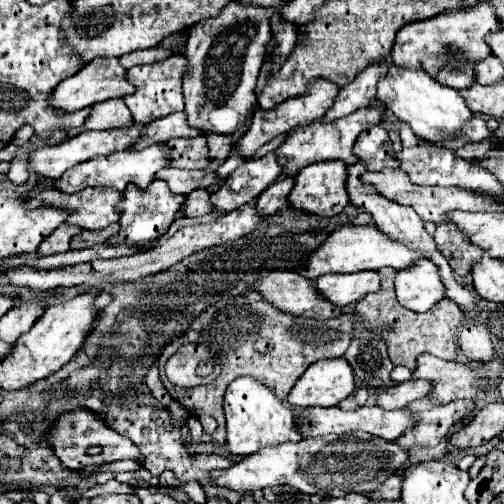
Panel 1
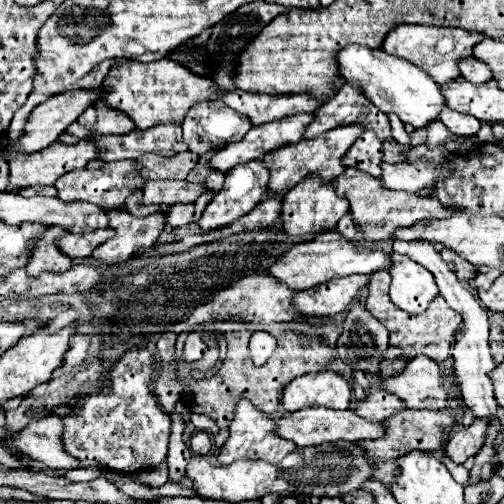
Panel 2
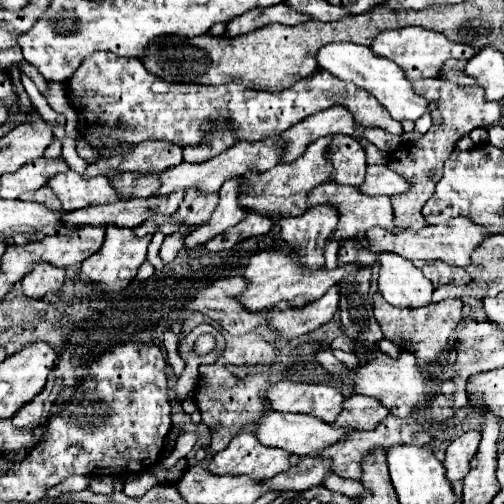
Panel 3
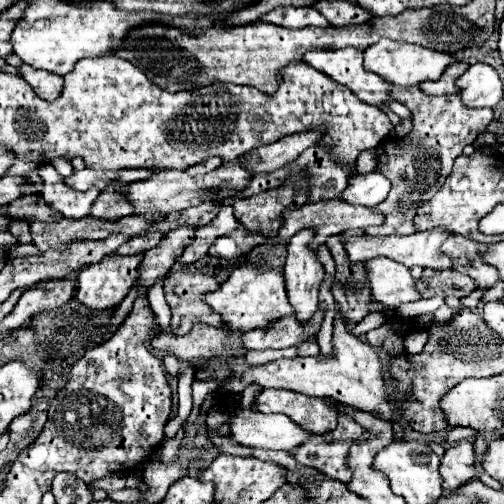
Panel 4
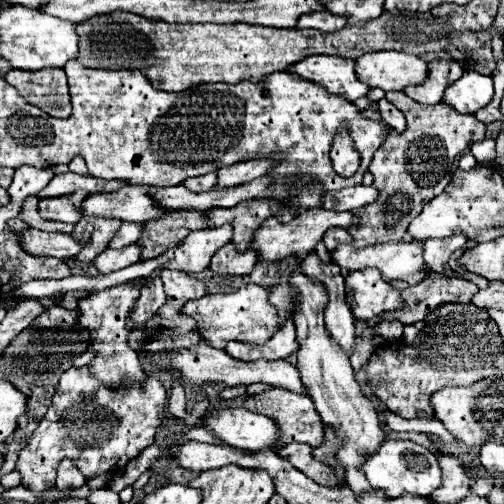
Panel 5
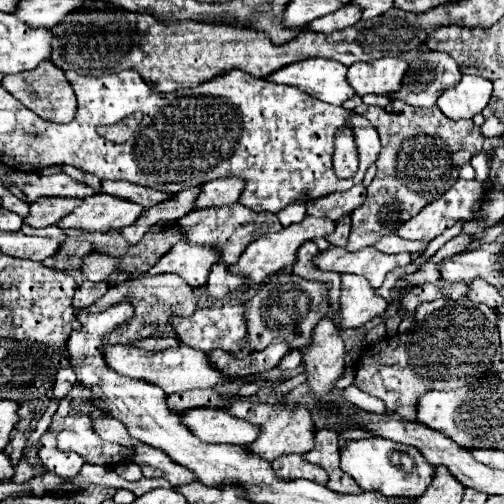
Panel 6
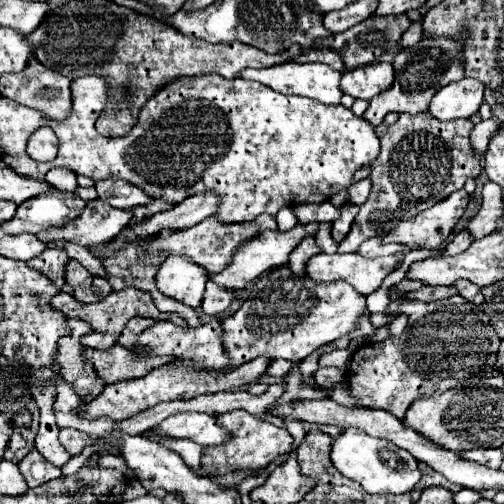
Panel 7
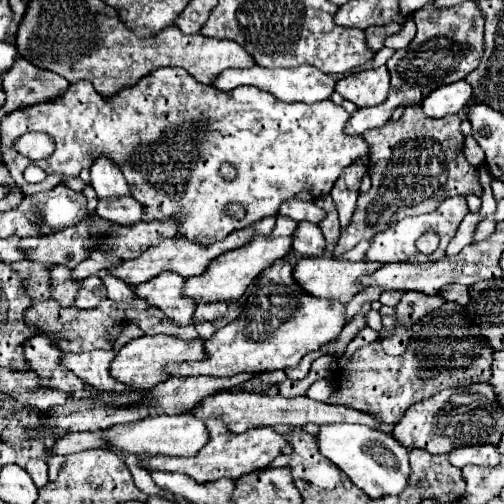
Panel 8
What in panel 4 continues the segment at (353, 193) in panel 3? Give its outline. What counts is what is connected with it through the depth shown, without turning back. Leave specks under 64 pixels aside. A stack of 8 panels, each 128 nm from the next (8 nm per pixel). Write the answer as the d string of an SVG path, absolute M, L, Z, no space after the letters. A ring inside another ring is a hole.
M322 200L320 204L304 204L304 208L296 208L296 210L284 210L282 212L282 228L278 230L278 244L288 244L288 238L292 238L296 232L300 232L302 228L310 228L314 232L314 238L310 240L310 248L316 250L320 244L324 244L324 240L332 234L340 234L348 228L368 228L368 226L378 226L384 222L382 214L376 214L372 208L364 208L364 206L352 206L352 204L344 204L342 200Z

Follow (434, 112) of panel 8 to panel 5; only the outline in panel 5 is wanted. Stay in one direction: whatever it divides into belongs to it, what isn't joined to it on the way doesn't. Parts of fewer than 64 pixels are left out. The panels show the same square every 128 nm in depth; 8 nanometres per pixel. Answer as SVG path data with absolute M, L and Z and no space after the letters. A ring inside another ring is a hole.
M464 72L460 80L446 88L442 100L460 114L474 114L476 110L490 104L492 96L494 84L490 76L478 72Z

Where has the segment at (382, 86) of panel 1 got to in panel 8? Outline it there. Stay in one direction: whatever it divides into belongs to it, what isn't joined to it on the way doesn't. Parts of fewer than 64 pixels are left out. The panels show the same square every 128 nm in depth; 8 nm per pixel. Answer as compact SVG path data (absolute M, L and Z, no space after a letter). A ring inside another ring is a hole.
M302 64L296 68L260 68L260 66L228 68L220 76L216 76L210 84L222 92L230 92L232 88L238 88L238 86L256 86L264 92L270 92L272 96L276 96L282 102L308 102L308 104L312 104L312 102L322 102L322 100L330 98L334 92L336 80L332 76L320 72L318 68Z

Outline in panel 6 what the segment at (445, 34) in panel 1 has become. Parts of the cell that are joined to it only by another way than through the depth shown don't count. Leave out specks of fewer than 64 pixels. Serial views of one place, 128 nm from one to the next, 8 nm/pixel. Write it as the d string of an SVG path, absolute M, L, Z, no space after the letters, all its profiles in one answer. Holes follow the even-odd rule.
M380 58L370 64L354 64L348 68L348 84L358 96L364 94L388 94L400 88L400 80L408 64L400 58Z

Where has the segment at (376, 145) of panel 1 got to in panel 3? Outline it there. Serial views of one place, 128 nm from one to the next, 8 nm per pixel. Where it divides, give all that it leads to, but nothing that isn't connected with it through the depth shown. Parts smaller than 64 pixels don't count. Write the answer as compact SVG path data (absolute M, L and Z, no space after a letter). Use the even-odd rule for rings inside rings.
M334 136L328 146L328 160L334 166L330 182L344 186L360 186L366 172L364 148L352 136Z

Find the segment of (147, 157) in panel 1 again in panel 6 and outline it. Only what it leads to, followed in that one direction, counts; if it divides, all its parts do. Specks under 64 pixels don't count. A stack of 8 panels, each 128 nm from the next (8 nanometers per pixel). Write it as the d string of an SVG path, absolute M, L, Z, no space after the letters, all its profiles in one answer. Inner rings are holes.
M40 198L30 204L30 212L24 222L32 228L52 226L80 206L80 202L80 198Z

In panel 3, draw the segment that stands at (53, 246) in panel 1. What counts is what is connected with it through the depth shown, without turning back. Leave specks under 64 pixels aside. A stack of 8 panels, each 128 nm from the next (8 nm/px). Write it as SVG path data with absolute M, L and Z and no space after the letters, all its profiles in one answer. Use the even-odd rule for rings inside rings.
M36 264L36 268L22 280L22 294L30 300L42 300L48 292L58 292L64 284L66 272L50 264Z

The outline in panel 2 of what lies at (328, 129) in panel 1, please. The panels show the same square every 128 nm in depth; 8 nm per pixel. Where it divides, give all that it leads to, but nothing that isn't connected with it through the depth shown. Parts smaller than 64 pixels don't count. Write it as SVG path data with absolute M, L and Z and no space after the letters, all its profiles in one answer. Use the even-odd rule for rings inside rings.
M354 124L354 126L342 126L342 128L334 128L330 132L324 132L318 138L314 138L314 140L300 140L296 144L288 144L288 146L282 146L282 148L266 154L262 158L262 162L270 170L268 194L284 196L288 190L292 190L306 176L320 176L320 180L324 180L324 182L334 180L336 176L340 176L340 172L344 172L344 168L340 164L342 156L348 152L348 148L352 146L352 142L362 132L364 132L364 128L360 128L358 124Z

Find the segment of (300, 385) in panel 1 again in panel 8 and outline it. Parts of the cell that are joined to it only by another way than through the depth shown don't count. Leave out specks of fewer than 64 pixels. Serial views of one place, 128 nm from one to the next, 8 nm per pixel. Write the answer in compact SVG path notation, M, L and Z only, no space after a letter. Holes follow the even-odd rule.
M210 418L210 420L204 420L204 424L206 424L210 438L208 438L206 446L194 458L164 458L164 456L160 456L160 458L152 458L152 460L144 460L144 462L140 462L140 466L148 472L152 472L152 470L180 472L180 474L190 476L198 484L214 482L220 478L238 480L244 474L268 468L272 464L272 460L280 454L280 450L286 446L286 438L282 434L274 432L272 428L252 428L244 434L232 434L232 432L228 432L228 428L224 428L222 420Z

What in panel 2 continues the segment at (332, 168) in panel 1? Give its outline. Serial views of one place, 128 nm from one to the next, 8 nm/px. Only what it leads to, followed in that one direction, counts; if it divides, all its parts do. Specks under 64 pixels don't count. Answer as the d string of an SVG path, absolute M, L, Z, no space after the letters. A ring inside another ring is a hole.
M308 176L284 196L280 218L282 218L284 232L298 236L298 234L308 234L308 232L334 230L338 220L344 214L348 214L348 202L344 202L342 196L336 196L336 190L332 188L332 184L324 184L316 176Z

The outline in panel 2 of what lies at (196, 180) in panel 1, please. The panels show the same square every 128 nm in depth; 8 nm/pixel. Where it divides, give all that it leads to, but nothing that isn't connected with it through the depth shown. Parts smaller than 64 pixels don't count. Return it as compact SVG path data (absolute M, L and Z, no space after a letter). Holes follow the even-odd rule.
M148 180L142 192L144 192L142 204L172 206L172 204L194 202L204 192L204 188L188 180Z

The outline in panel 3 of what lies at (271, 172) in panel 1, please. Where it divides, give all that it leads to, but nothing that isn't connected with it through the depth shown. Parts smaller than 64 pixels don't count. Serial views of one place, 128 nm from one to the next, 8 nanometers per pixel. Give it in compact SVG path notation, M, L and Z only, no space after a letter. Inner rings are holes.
M228 180L228 184L224 184L224 188L220 188L220 202L216 206L216 210L212 212L212 218L208 220L208 224L204 224L204 228L198 228L196 232L190 232L184 240L184 248L194 250L202 244L206 244L208 240L212 240L214 236L226 232L228 228L236 226L240 220L244 220L244 216L248 212L240 212L240 208L236 208L236 192L240 190L240 180Z

